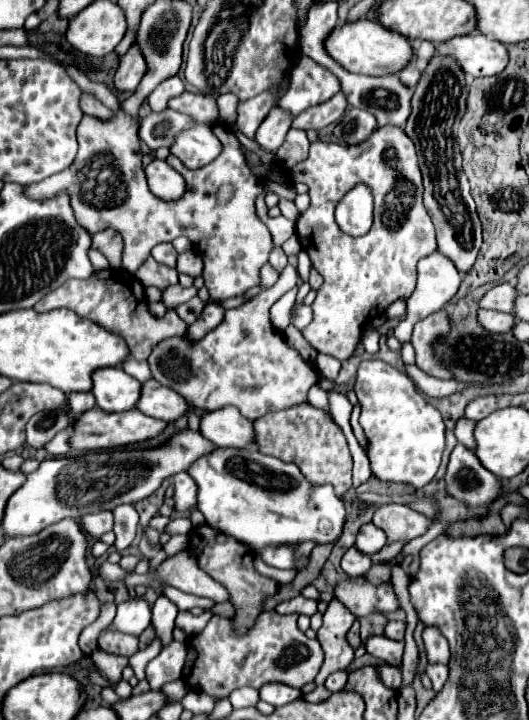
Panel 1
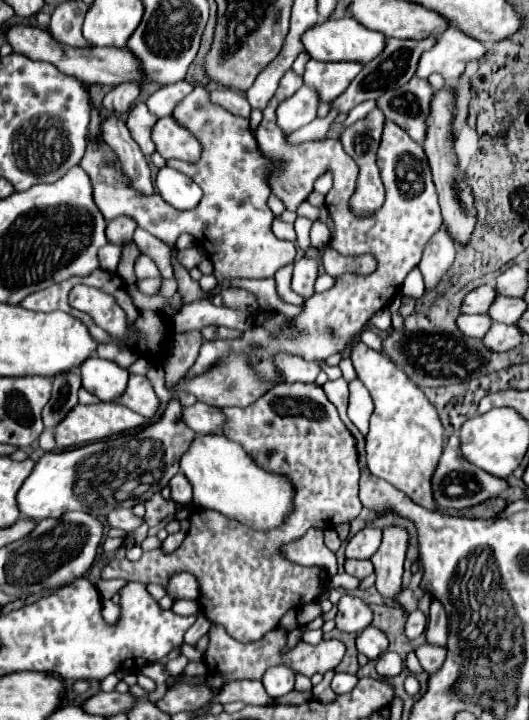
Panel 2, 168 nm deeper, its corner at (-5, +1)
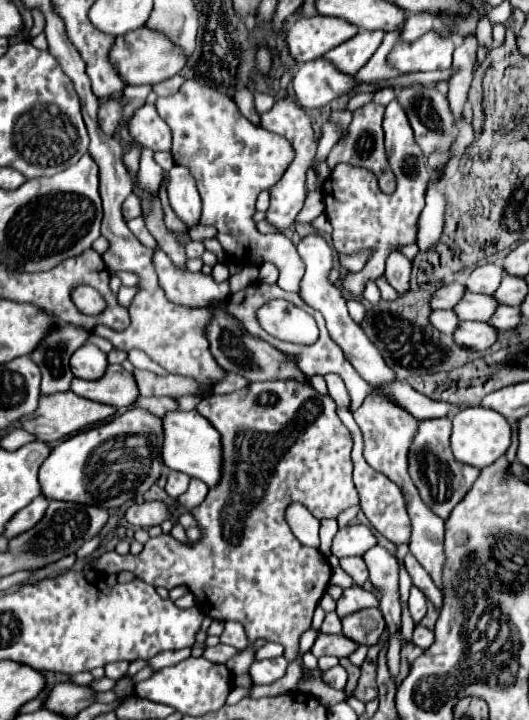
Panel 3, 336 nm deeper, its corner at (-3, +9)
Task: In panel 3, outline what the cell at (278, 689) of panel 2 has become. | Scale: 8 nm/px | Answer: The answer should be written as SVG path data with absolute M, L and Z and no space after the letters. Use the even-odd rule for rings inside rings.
M282 657L254 661L248 671L252 685L270 685L270 683L278 681L286 673L286 665L288 665L288 661Z

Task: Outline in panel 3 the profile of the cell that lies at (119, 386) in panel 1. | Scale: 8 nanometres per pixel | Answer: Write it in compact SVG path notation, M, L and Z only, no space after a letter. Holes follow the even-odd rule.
M92 343L82 345L70 357L70 371L74 373L74 377L88 379L88 381L102 377L106 365L108 365L106 363L106 355Z

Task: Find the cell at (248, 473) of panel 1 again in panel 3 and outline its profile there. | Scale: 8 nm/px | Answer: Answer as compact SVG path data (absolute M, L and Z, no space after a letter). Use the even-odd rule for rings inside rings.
M168 411L162 417L164 445L162 459L164 465L172 471L182 471L190 477L204 481L208 487L214 487L220 481L222 473L222 443L218 431L208 419L198 415L198 411Z

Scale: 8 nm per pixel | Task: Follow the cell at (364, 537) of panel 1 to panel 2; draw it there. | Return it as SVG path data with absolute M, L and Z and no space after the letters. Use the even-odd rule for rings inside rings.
M366 527L360 533L356 533L348 547L346 547L346 557L352 559L370 559L378 547L380 547L380 539L382 539L382 529L378 527Z

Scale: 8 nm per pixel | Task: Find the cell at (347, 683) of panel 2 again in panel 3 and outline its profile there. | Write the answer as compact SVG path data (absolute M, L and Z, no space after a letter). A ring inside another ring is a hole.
M340 665L324 671L324 683L330 685L332 689L342 689L342 687L346 685L346 677L348 677L348 675L346 675L344 667L340 667Z

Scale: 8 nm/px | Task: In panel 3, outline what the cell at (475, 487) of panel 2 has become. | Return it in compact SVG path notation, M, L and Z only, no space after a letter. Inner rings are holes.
M448 417L420 421L408 455L408 471L414 485L418 487L422 501L442 519L450 517L450 511L470 491L470 487L474 485L480 473L478 469L454 459L450 451L450 431L452 431L452 423Z

